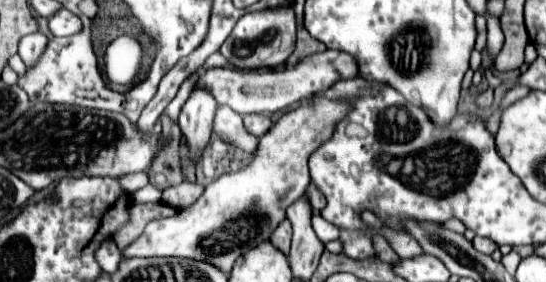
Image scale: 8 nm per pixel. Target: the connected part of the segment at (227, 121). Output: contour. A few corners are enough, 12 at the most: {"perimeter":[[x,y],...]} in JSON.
{"perimeter":[[216,107],[212,131],[224,141],[252,153],[258,143],[242,117]]}

